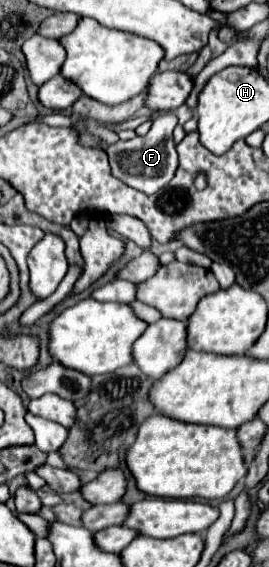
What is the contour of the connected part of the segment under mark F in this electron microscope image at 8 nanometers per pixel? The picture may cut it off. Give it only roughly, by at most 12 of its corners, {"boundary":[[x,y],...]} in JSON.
{"boundary":[[177,116],[109,144],[113,176],[145,194],[177,170]]}

